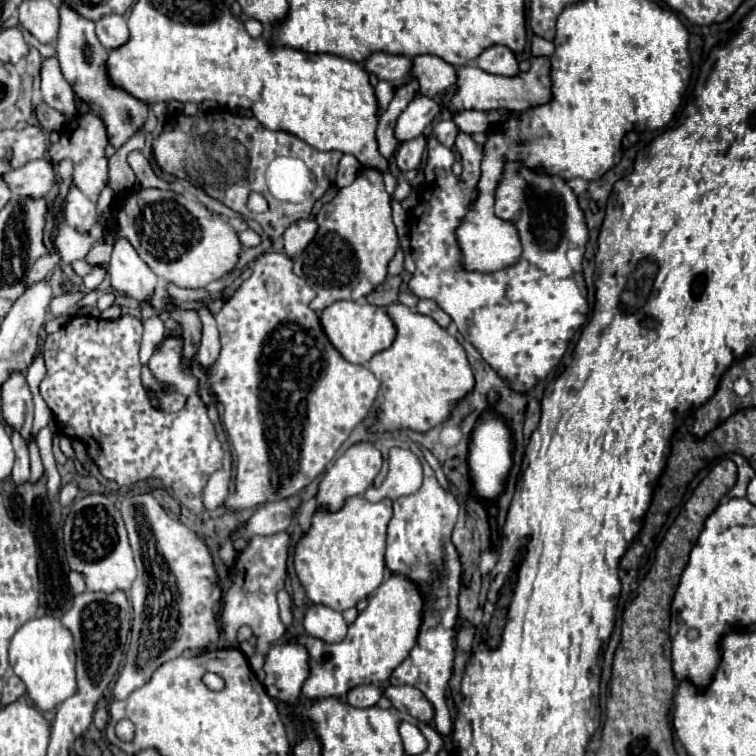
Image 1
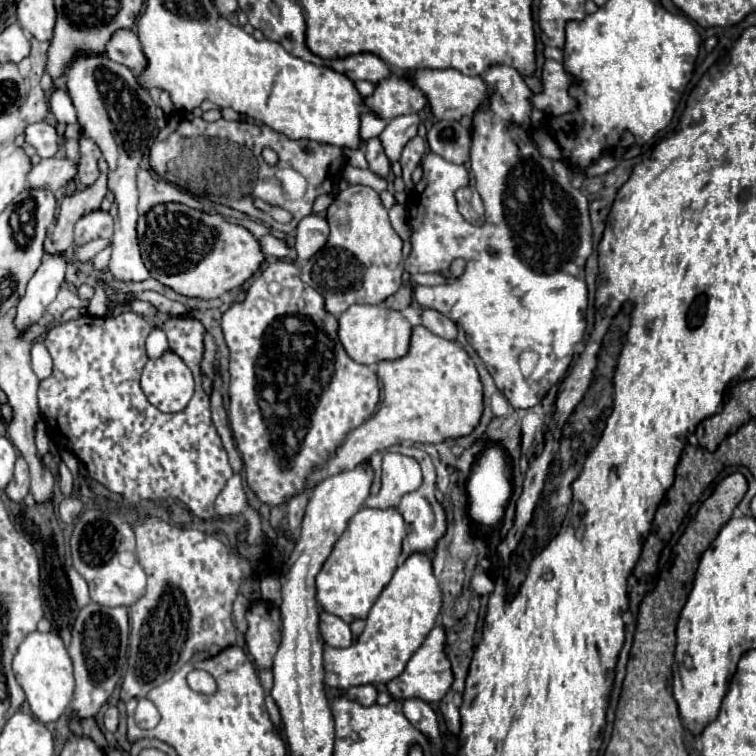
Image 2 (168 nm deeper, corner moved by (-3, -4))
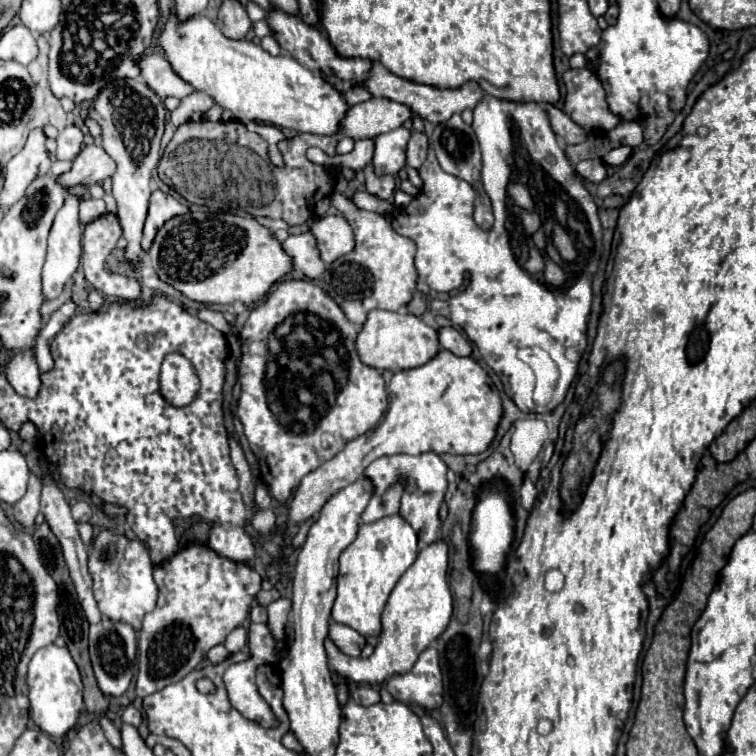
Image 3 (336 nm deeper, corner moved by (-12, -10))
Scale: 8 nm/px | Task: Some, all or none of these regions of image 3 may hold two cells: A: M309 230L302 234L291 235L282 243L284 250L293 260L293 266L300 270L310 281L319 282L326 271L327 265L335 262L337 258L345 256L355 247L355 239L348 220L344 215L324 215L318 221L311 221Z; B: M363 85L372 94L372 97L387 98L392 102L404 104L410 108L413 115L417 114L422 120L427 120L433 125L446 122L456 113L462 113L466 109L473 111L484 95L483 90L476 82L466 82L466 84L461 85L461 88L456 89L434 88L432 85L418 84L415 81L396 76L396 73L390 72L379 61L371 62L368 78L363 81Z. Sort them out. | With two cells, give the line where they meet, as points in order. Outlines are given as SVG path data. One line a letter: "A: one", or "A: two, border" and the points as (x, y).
A: two, border (310, 228), (315, 238), (320, 258), (326, 265)
B: one

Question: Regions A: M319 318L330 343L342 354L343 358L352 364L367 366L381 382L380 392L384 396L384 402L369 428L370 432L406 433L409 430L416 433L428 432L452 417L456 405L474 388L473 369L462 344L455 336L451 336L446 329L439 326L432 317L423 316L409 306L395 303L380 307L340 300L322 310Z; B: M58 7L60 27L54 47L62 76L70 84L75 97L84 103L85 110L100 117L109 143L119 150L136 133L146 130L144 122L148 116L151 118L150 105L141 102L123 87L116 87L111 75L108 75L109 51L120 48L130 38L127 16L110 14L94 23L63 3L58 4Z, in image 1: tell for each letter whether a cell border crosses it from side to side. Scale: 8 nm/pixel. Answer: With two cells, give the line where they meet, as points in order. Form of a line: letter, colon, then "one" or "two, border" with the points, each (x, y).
A: two, border (386, 307), (396, 334), (392, 343), (378, 351), (367, 365)
B: two, border (95, 23), (95, 35), (108, 51)

